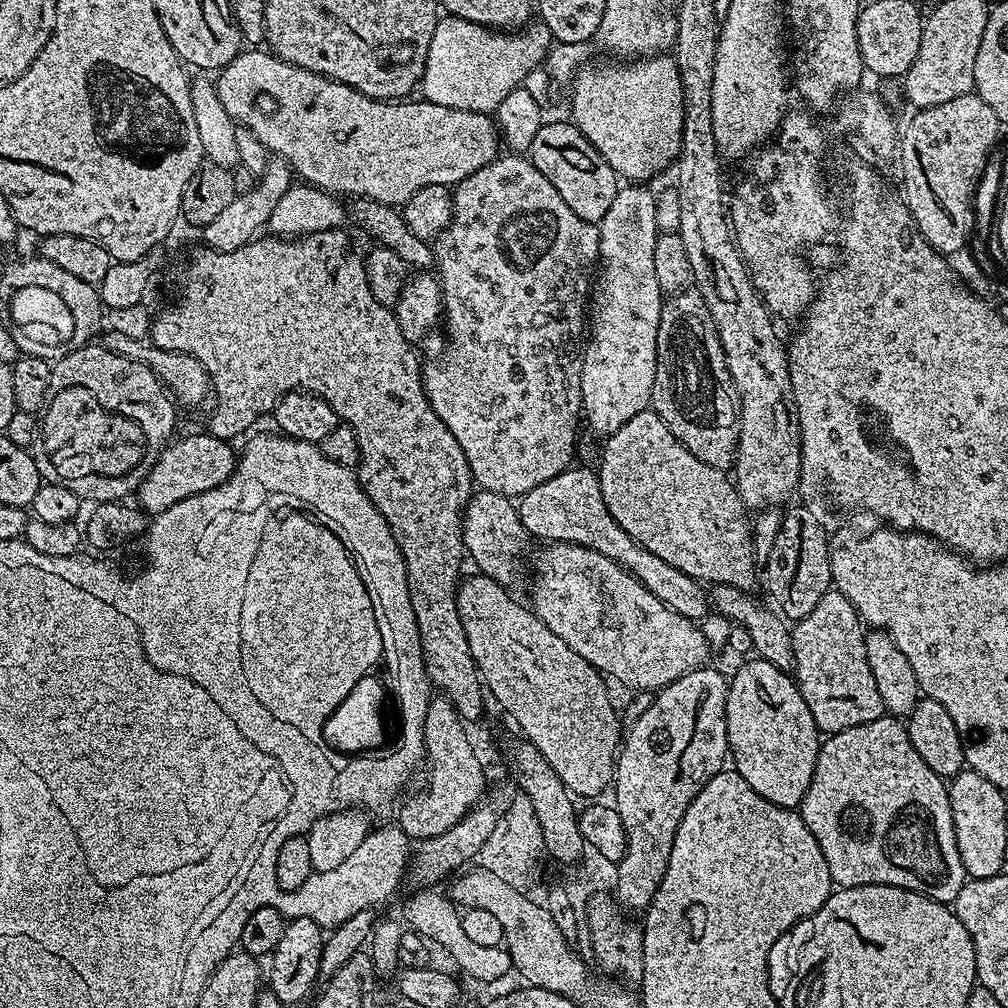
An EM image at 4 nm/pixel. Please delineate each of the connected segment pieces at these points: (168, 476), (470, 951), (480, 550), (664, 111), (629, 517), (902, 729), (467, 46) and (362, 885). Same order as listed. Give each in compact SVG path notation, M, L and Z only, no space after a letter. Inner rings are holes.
M200 430L197 436L184 436L181 440L179 438L173 439L161 450L160 457L154 462L150 474L146 474L146 478L139 486L139 507L148 514L165 512L170 506L182 502L182 498L190 498L194 494L209 492L218 486L222 486L236 471L238 452L236 448L234 450L232 447L233 445L229 441L217 436L209 436L207 431L204 430Z
M432 888L417 889L404 906L403 921L433 945L438 944L446 950L455 964L470 978L490 984L502 979L508 972L511 973L512 959L505 947L475 945L466 930L462 927L462 914L457 905L447 896L442 896ZM436 943L436 944L435 944Z
M483 490L473 491L464 508L464 551L480 567L477 568L479 575L512 586L524 568L524 551L528 543L530 537L519 520L517 505L509 497Z
M657 54L655 56L646 56L643 58L632 58L627 62L616 62L620 64L595 64L589 63L580 69L571 81L572 87L572 116L571 123L575 124L577 130L587 138L594 146L594 150L598 150L598 154L602 154L602 158L606 158L606 162L610 162L610 166L616 171L617 177L626 179L628 182L648 182L651 176L656 176L664 167L671 165L673 161L680 155L680 143L684 137L684 91L682 90L682 78L678 74L678 66L675 59L668 54Z
M651 410L634 414L630 422L613 432L603 444L604 453L598 467L602 498L618 526L630 538L704 586L725 584L741 588L744 592L755 589L758 569L752 549L750 512L736 493L735 483L727 471L698 462L698 458L694 458L694 454L690 454L674 434L670 434L666 422Z
M885 714L879 716L874 722L866 722L862 726L854 726L841 732L831 733L820 745L820 753L816 759L814 774L810 778L810 786L802 798L798 811L802 822L810 830L810 834L814 834L818 846L822 846L822 858L826 858L826 866L830 866L830 878L833 885L840 888L853 888L854 886L866 886L867 884L898 886L922 894L940 904L955 905L958 890L962 890L966 877L962 866L962 858L958 858L958 842L954 834L954 818L950 814L948 784L945 777L934 774L934 770L930 770L930 766L926 766L926 762L922 762L918 750L914 750L914 742L910 742L910 734L903 719Z
M445 15L437 19L434 38L430 38L422 81L423 99L454 110L495 113L502 98L521 87L526 77L545 63L553 44L550 30L543 22L532 22L519 30L497 30Z
M396 824L369 831L365 840L349 858L337 868L325 872L313 871L306 882L295 891L284 891L278 886L277 870L272 872L272 908L282 913L286 920L310 918L325 930L336 928L354 914L375 909L374 906L386 901L398 888L403 876L407 875L412 858L412 841Z

